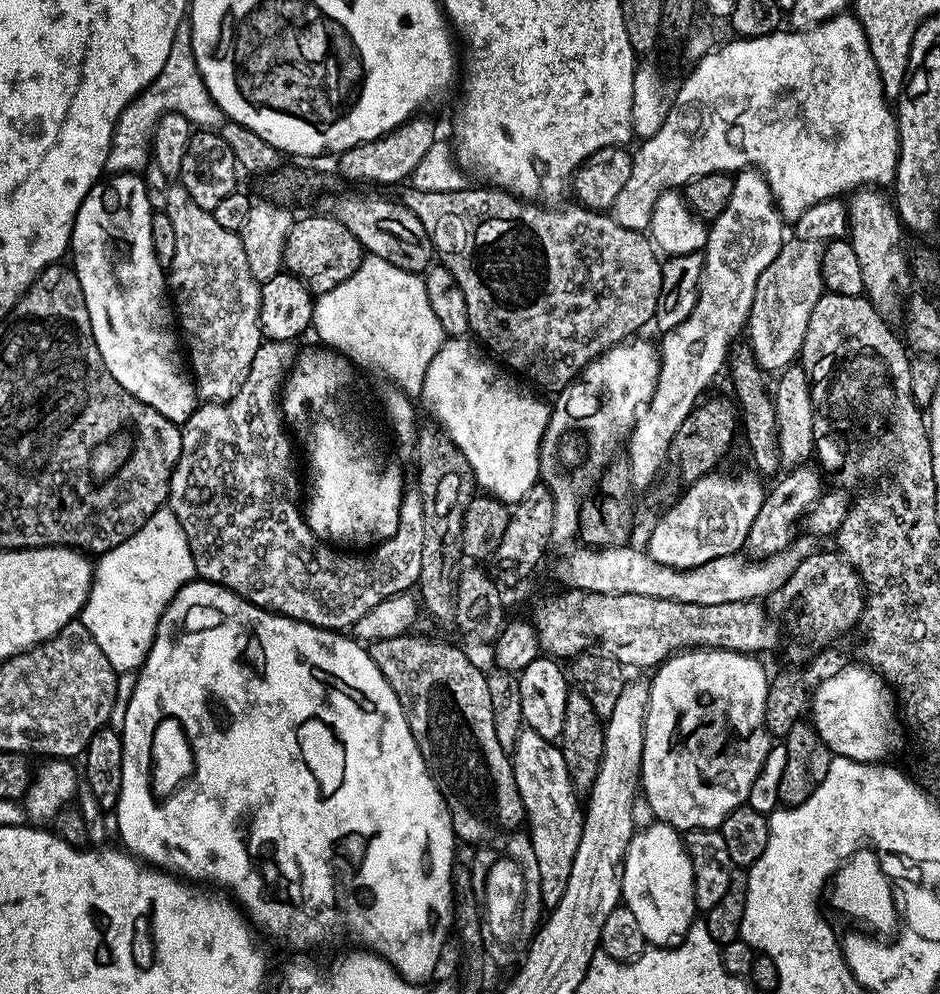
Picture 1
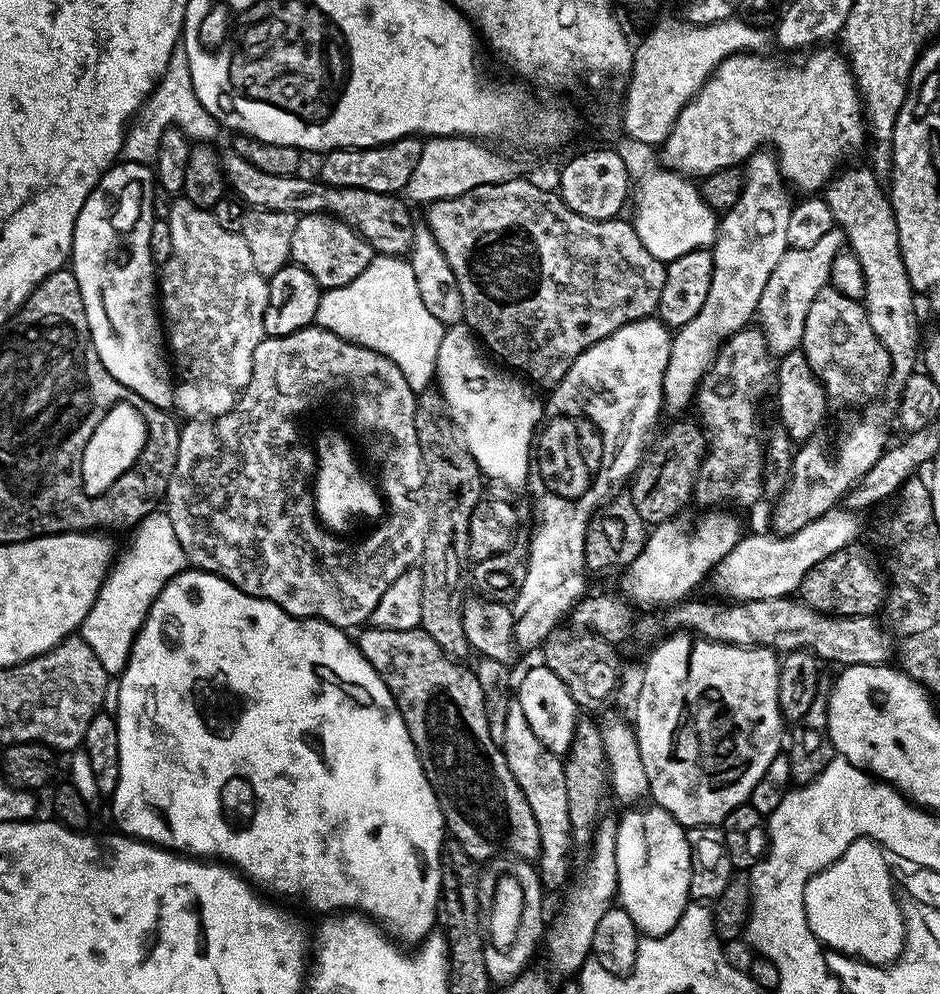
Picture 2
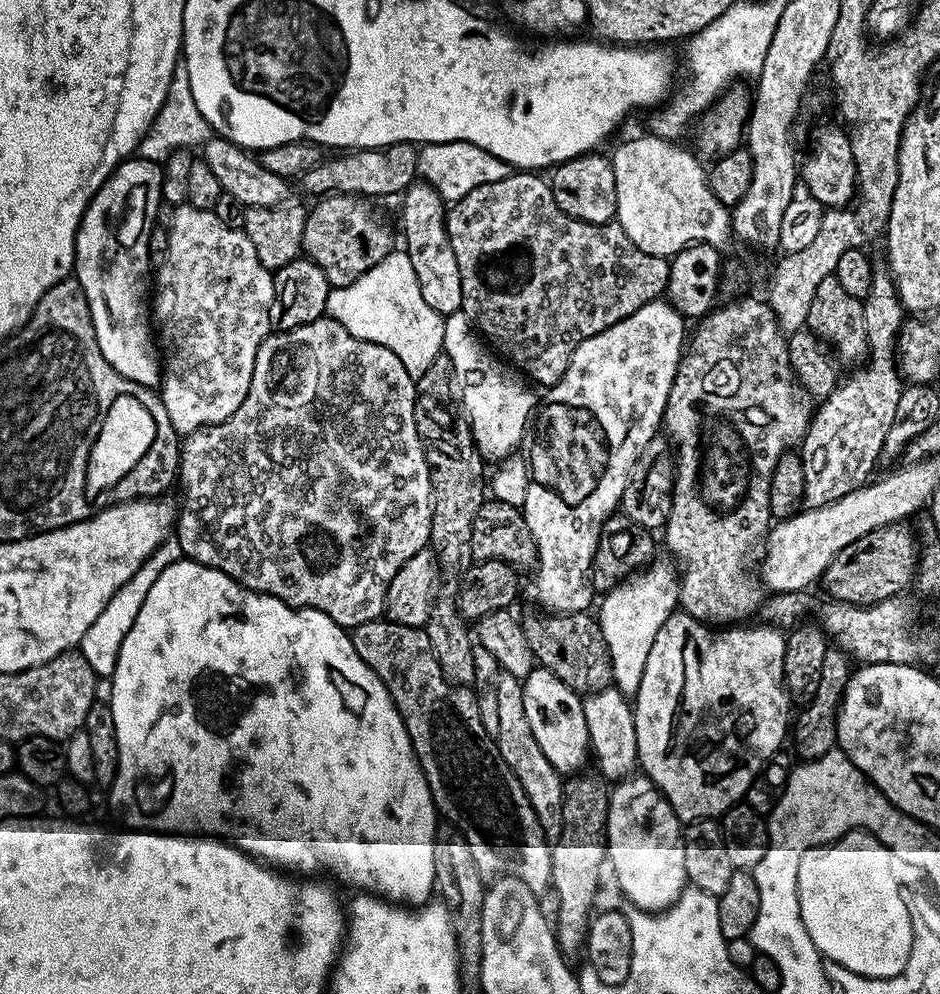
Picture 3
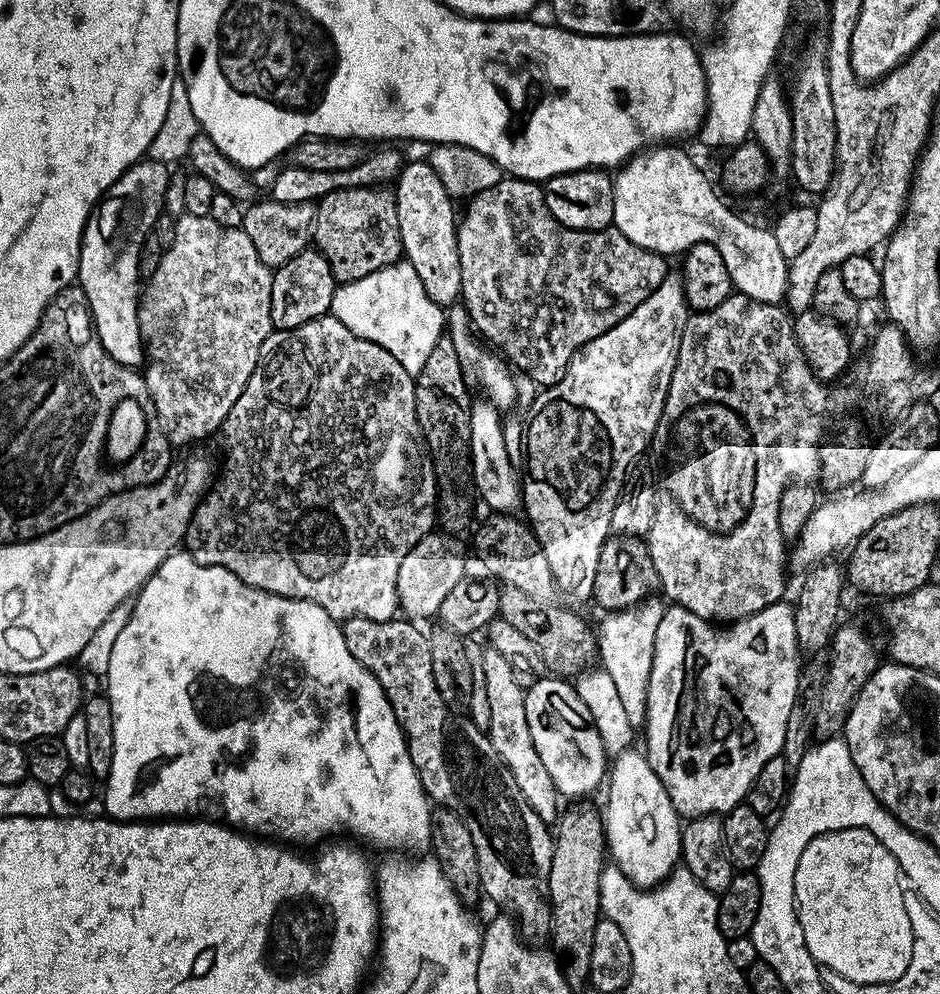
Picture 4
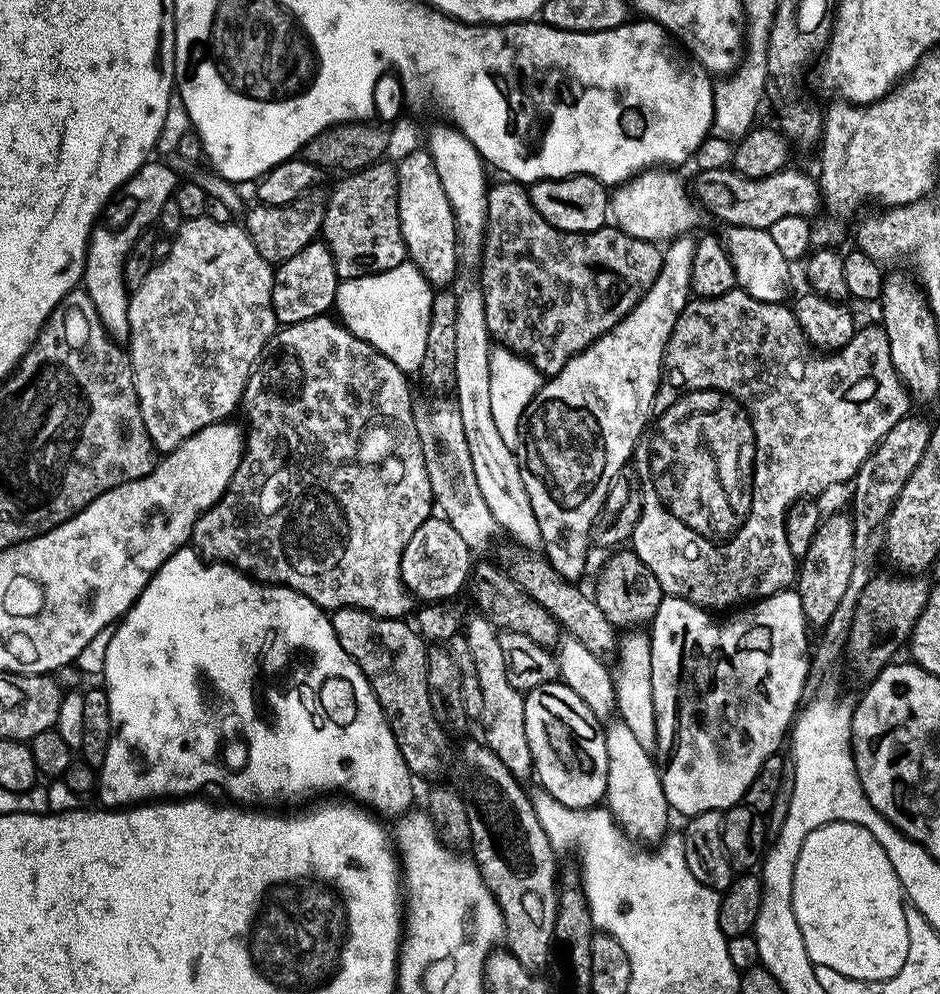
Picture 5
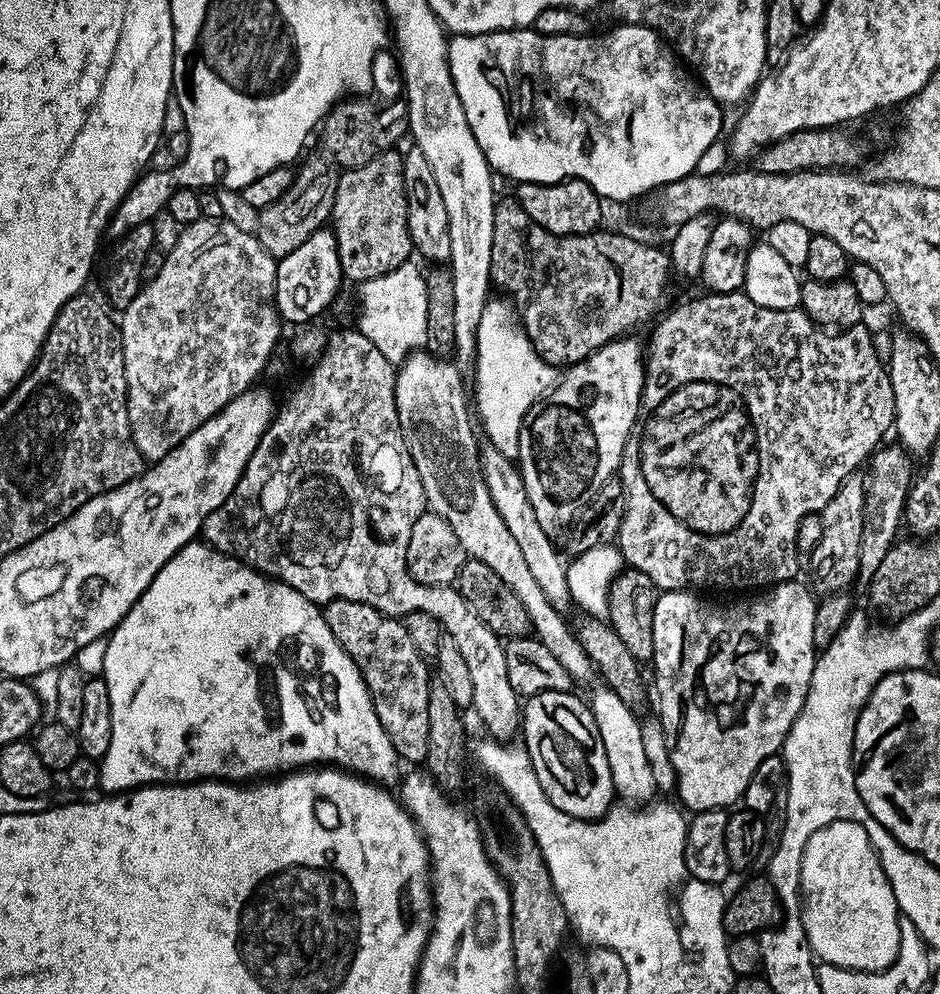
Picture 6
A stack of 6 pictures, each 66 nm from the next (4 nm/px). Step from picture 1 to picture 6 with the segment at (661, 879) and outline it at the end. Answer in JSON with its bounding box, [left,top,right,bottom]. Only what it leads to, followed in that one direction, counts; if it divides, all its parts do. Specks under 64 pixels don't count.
[590,686,657,802]

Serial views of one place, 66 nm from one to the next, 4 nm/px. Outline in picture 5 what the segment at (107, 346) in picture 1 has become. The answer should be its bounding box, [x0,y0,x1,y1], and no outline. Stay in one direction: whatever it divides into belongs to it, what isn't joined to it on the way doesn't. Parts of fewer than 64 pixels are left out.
[82,166,178,341]

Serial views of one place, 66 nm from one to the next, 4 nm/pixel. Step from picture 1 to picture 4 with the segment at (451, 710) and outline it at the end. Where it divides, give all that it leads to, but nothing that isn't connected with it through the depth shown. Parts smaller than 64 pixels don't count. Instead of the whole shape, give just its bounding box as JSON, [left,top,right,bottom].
[343,618,554,942]

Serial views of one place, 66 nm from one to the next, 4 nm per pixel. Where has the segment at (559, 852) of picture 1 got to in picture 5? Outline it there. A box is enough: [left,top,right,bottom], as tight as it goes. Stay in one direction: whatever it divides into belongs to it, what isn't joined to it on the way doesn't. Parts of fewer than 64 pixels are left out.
[466,614,532,778]

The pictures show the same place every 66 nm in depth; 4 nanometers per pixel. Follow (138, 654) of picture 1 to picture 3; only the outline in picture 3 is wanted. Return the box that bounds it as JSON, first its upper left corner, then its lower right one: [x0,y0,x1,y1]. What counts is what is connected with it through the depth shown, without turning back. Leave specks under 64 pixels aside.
[78,538,181,677]

